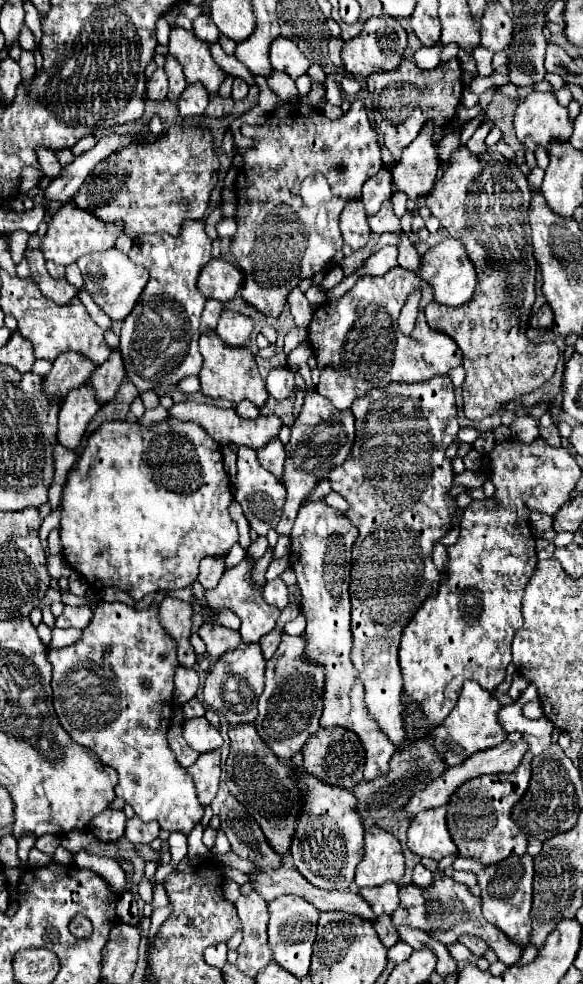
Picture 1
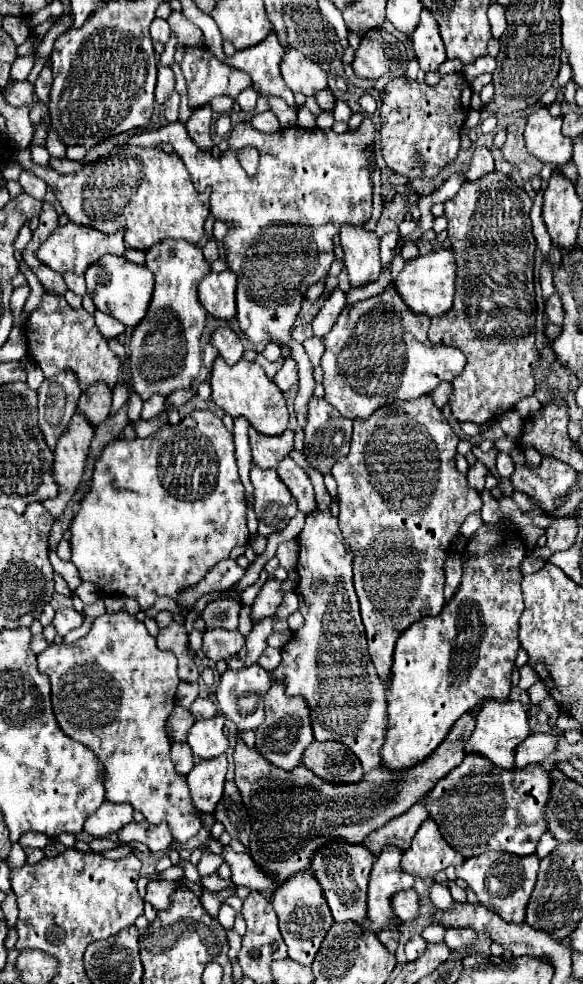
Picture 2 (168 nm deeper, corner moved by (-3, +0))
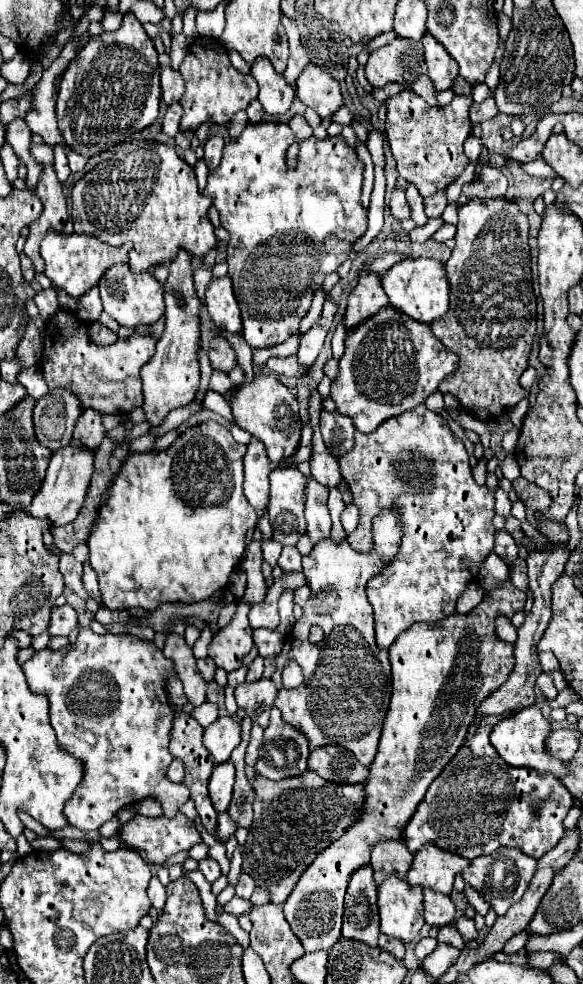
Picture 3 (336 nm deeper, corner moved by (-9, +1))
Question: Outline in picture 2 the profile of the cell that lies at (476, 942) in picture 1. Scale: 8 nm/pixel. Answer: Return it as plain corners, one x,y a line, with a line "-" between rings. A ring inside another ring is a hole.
450,928
450,930
446,930
446,936
444,936
444,944
450,950
468,948
474,942
476,942
476,934
472,928

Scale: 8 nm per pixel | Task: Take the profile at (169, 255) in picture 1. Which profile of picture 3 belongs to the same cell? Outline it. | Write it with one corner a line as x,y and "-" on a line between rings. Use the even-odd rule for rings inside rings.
178,251
176,259
172,259
170,263
170,275
164,283
164,289
166,289
164,293
164,303
166,303
164,333
156,343
154,357
140,371
142,393
144,393
142,409
152,427
158,427
170,409
192,403
194,393
200,387
198,349
200,349
200,311
204,305
198,299
192,271
194,271
192,257
186,251

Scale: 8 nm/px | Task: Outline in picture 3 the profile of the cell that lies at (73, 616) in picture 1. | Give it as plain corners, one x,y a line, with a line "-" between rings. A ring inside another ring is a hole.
62,605
62,607
52,609
50,627
48,627
50,635
70,635
70,631
76,627
78,627
78,615
74,607

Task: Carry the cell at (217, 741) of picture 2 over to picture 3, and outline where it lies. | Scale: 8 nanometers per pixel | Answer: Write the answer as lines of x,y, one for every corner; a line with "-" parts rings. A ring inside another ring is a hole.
226,715
218,717
212,725
204,729
204,747
212,753
214,763
224,763
230,759
230,753
240,743
240,723

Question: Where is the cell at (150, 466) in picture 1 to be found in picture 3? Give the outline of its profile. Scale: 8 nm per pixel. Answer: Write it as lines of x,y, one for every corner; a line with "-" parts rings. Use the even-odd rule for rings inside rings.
206,421
186,429
166,451
132,453
108,487
108,499
88,537
90,565
98,575
100,593
108,609
126,605
154,611
166,601
198,603
224,589
230,573
244,553
246,531
256,527
256,511
242,493
242,457
246,445
234,441
230,431

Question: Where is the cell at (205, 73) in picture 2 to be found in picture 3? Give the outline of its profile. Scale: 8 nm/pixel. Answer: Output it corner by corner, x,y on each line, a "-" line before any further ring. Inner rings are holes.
200,37
194,41
180,65
180,73
186,83
186,91
180,99
180,105
184,107
184,115
180,121
182,131
194,131
206,119
212,119
214,123
228,123
236,111
246,109
248,103
258,95
256,79
252,79
250,73
244,75
236,71
228,59
226,49
212,39

